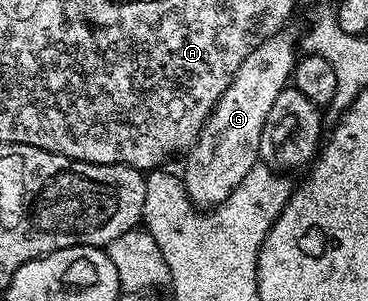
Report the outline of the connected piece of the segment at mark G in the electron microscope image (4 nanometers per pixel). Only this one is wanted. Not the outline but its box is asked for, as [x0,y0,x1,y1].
[181,32,297,206]

